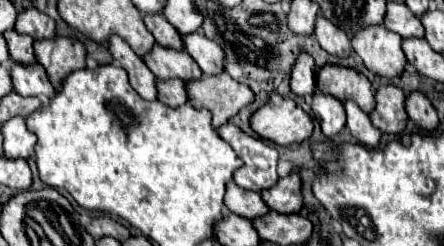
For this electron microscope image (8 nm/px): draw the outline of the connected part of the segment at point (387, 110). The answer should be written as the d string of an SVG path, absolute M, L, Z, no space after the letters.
M394 85L380 87L376 91L376 107L370 113L374 127L388 135L400 135L406 129L408 115L406 115L406 95L402 89Z

